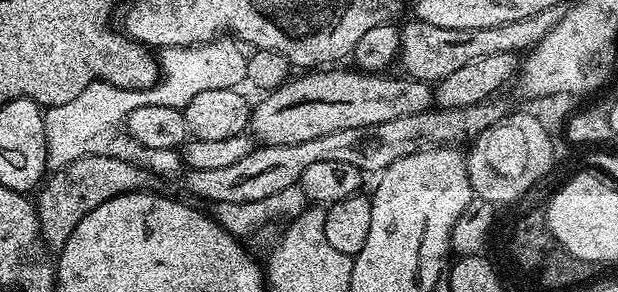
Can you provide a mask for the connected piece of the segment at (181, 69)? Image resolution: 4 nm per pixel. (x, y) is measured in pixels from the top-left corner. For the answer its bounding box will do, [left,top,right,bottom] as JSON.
[44,37,257,177]

